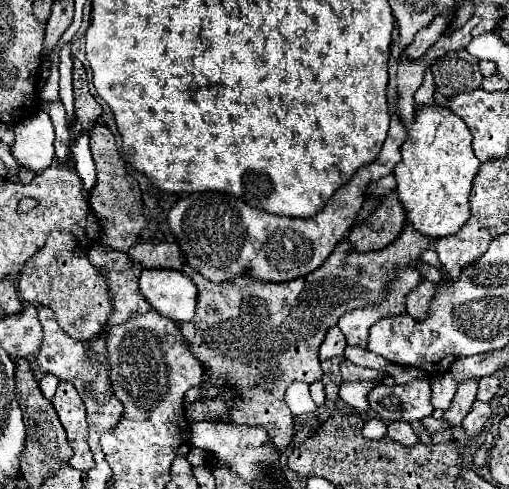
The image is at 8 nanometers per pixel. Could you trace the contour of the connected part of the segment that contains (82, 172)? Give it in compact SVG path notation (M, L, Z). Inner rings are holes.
M81 134L72 145L72 157L77 168L77 172L87 190L91 190L93 186L93 178L95 178L95 166L93 166L93 157L89 147L89 137L87 134Z

